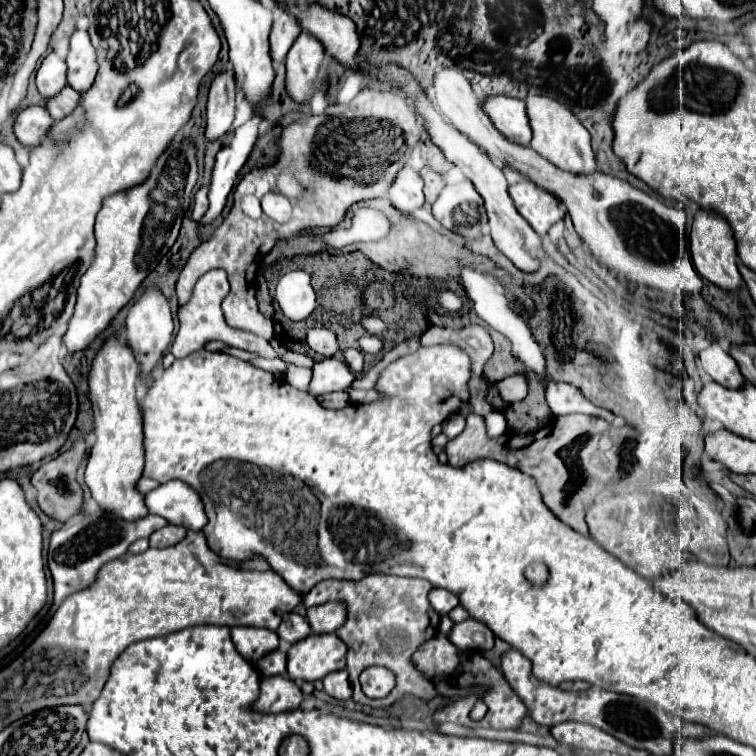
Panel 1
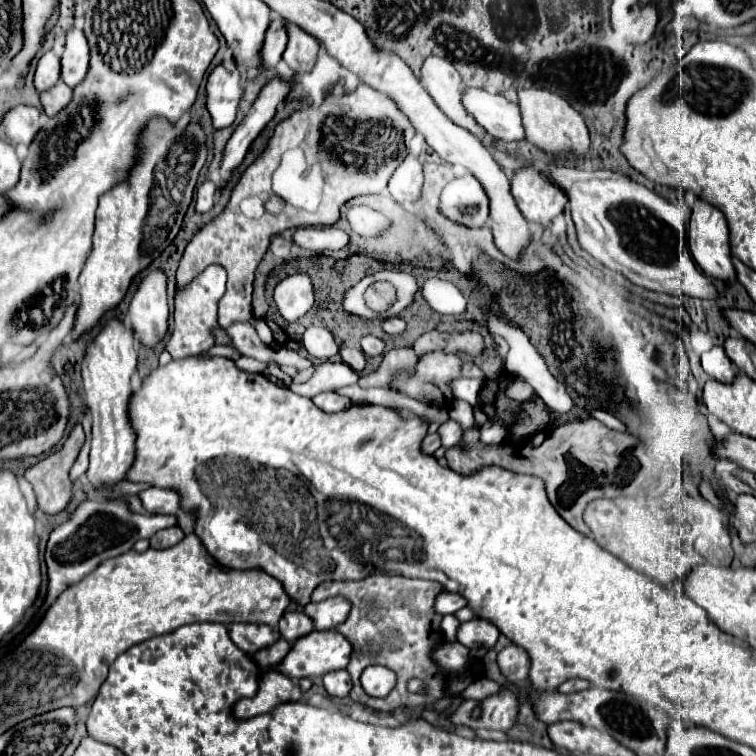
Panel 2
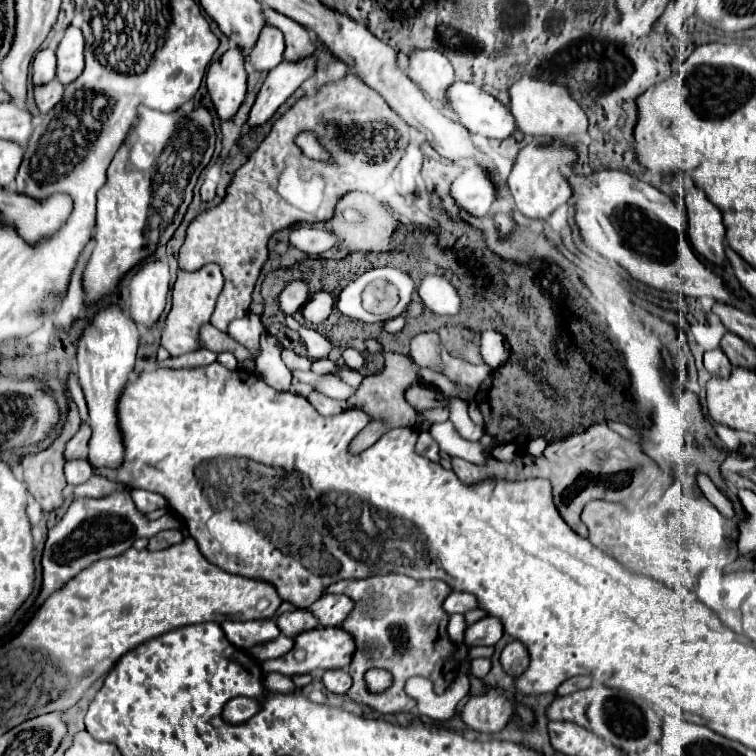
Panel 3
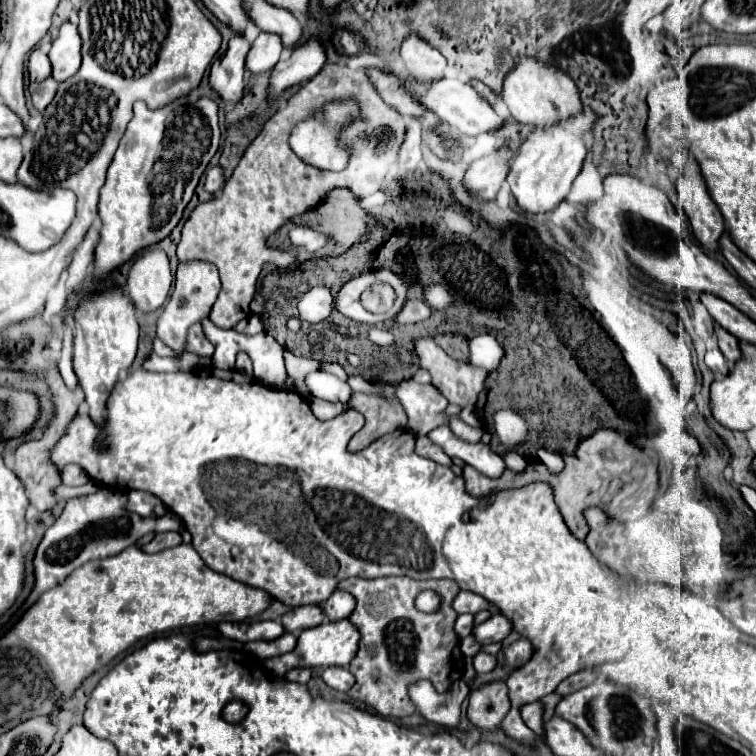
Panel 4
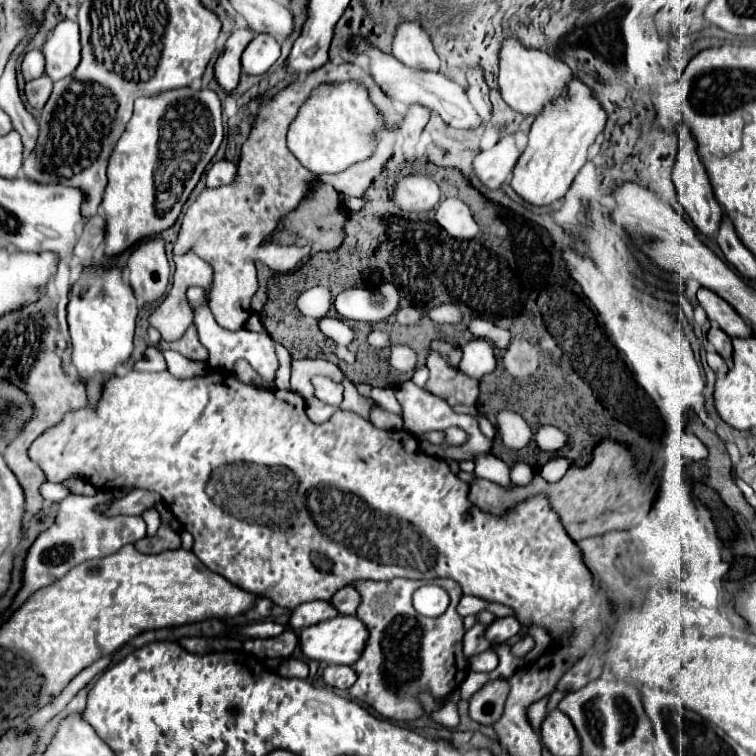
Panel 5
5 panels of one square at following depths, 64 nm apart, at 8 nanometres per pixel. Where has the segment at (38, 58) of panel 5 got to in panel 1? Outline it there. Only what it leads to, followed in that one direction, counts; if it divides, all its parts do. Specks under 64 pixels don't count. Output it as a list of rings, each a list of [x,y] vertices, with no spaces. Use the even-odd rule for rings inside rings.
[[[52,52],[44,58],[42,66],[36,72],[36,86],[44,100],[50,100],[52,96],[60,94],[68,86],[66,74],[68,74],[68,66],[62,56]]]

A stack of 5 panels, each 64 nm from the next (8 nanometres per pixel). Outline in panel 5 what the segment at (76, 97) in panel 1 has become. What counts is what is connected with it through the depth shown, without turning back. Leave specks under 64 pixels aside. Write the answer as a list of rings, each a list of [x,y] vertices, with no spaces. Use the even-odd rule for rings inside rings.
[[[42,76],[42,78],[36,78],[32,82],[26,82],[24,94],[28,96],[30,106],[36,108],[36,110],[42,110],[44,104],[48,102],[48,96],[52,94],[52,86],[54,86],[54,82],[48,80],[48,76]]]

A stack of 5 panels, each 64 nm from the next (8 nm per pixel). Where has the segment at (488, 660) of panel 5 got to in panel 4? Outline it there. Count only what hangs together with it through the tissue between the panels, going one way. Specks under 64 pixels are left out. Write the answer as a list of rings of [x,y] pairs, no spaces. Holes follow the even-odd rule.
[[[478,652],[474,656],[474,668],[476,668],[476,674],[488,674],[492,672],[496,666],[496,658],[490,656],[490,654],[484,654],[484,652]]]

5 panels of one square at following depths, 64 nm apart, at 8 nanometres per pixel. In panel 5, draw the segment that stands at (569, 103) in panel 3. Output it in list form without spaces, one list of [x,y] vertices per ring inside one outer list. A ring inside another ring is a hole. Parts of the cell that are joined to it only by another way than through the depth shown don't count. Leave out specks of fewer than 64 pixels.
[[[506,38],[502,42],[500,48],[500,76],[498,76],[498,84],[500,84],[500,92],[502,92],[502,100],[518,114],[522,116],[530,116],[536,118],[540,116],[542,108],[548,106],[552,100],[558,100],[562,96],[566,96],[566,88],[572,80],[572,70],[556,60],[554,56],[540,52],[540,50],[532,50],[532,48],[524,48],[518,40],[514,38]]]

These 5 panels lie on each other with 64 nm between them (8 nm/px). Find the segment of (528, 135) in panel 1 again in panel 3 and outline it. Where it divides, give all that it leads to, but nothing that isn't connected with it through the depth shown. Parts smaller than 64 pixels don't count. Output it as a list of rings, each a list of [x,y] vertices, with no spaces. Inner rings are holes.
[[[456,82],[450,86],[448,90],[450,96],[450,106],[444,110],[450,118],[454,118],[456,122],[460,122],[462,126],[466,126],[472,134],[482,134],[486,138],[496,138],[496,140],[506,140],[510,136],[514,136],[516,128],[516,120],[512,120],[512,112],[508,106],[504,106],[498,98],[494,98],[492,94],[484,92],[480,86],[476,84],[466,84],[466,82]]]

